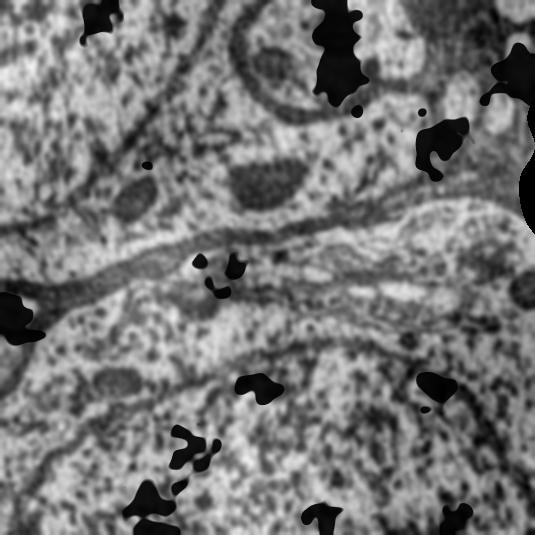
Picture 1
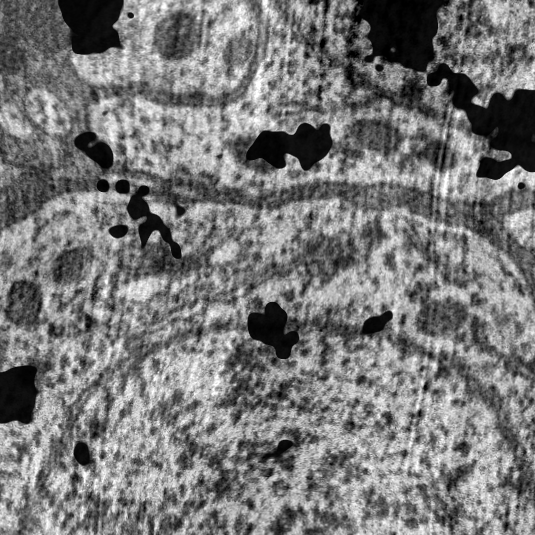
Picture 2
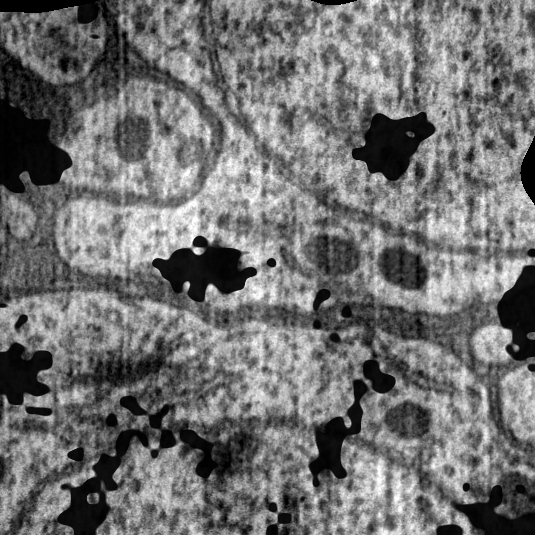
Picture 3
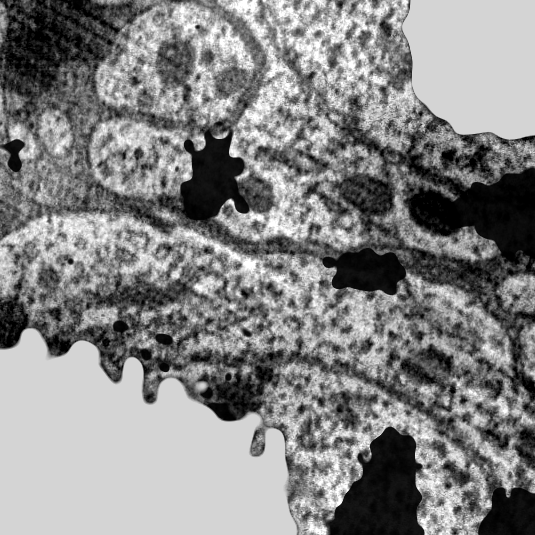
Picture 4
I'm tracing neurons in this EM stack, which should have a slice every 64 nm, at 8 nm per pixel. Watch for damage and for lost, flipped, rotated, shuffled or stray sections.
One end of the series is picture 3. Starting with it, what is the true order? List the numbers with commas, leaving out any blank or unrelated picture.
3, 4, 2, 1

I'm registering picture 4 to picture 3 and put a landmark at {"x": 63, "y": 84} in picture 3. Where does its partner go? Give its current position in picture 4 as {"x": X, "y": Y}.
{"x": 110, "y": 6}

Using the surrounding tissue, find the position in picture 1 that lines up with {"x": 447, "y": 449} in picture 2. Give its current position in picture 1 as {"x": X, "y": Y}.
{"x": 92, "y": 497}

